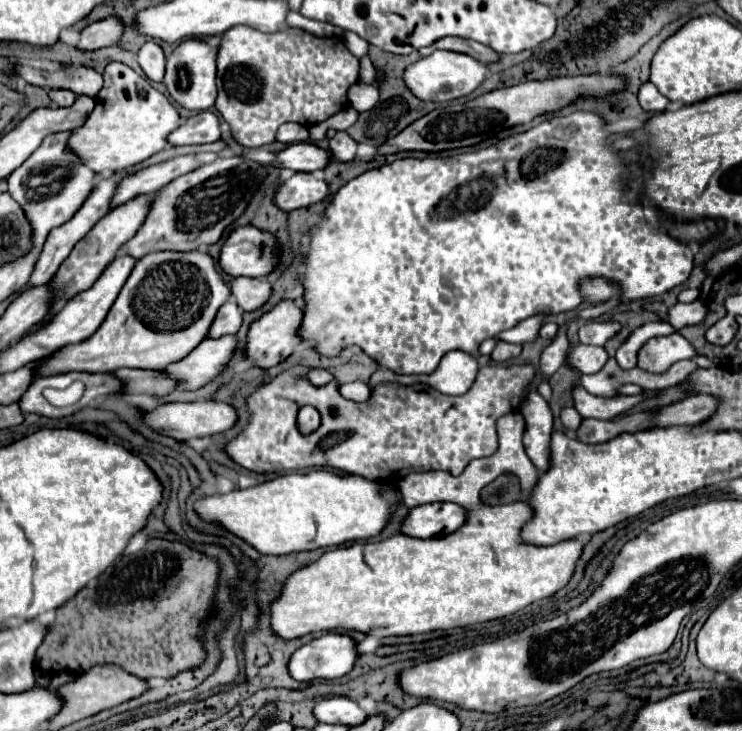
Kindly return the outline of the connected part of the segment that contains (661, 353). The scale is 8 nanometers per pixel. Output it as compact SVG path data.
M678 331L668 336L650 339L638 351L638 367L648 373L666 373L672 363L696 357L694 347Z

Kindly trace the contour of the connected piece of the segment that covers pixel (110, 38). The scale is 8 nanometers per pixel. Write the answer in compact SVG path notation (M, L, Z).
M108 17L108 19L96 21L82 31L78 49L94 51L100 47L116 45L120 41L120 37L124 35L124 31L126 31L126 25L118 17Z

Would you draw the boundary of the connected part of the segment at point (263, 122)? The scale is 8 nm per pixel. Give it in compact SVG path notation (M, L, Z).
M236 25L222 35L222 41L220 41L220 47L218 47L218 99L216 99L216 109L222 113L224 121L230 123L232 135L244 147L262 147L262 145L268 145L268 143L276 141L276 131L282 123L294 121L294 123L302 123L302 125L314 125L314 123L322 123L328 117L332 117L334 113L342 111L348 105L348 99L346 99L348 87L358 81L358 69L360 69L358 57L352 55L350 49L344 45L344 41L338 39L338 37L316 37L316 35L312 35L304 29L296 29L296 27L286 27L284 31L276 31L276 33L262 33L262 31L258 31L254 27L248 27L248 25Z

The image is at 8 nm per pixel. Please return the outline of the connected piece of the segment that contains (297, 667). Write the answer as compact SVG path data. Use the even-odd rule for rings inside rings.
M348 633L322 635L292 655L290 675L298 681L344 677L356 665L356 645Z

